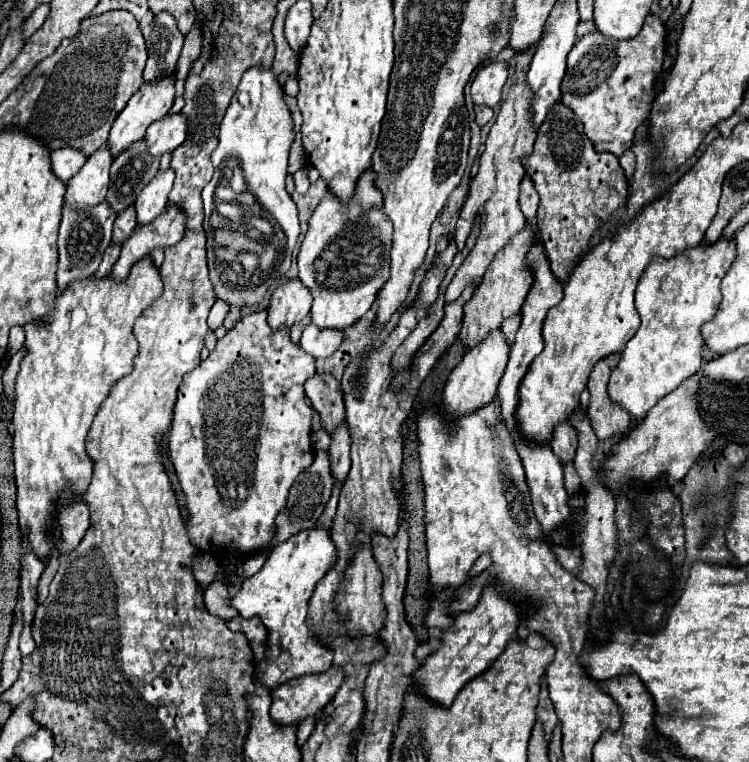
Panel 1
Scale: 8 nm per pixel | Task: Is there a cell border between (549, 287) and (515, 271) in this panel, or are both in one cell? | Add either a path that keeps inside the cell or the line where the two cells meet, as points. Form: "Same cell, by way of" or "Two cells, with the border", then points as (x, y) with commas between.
Two cells, with the border (520, 314), (525, 298), (533, 285), (533, 275), (528, 267), (524, 265), (524, 261), (529, 248), (532, 246), (534, 233), (537, 230)

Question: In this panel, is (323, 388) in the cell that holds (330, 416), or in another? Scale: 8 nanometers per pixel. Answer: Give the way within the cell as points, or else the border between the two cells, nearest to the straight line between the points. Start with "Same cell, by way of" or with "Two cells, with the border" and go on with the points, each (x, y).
Same cell, by way of (328, 416)

